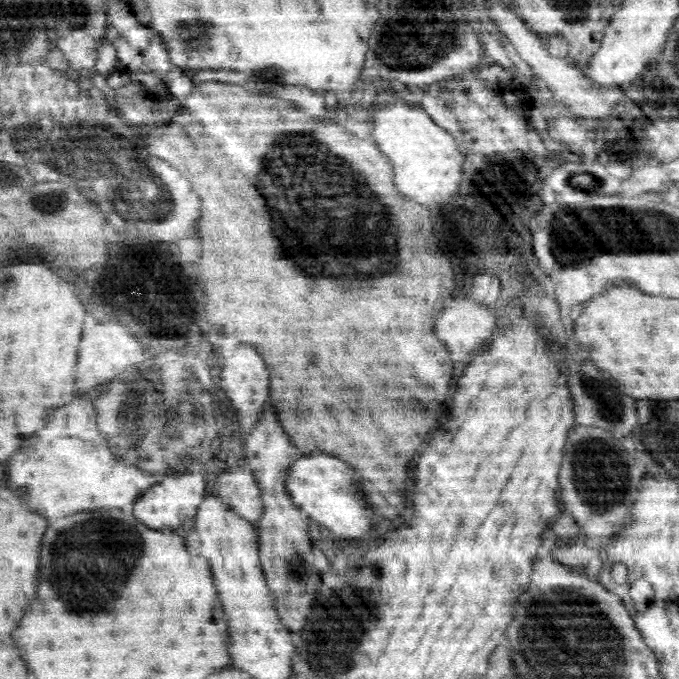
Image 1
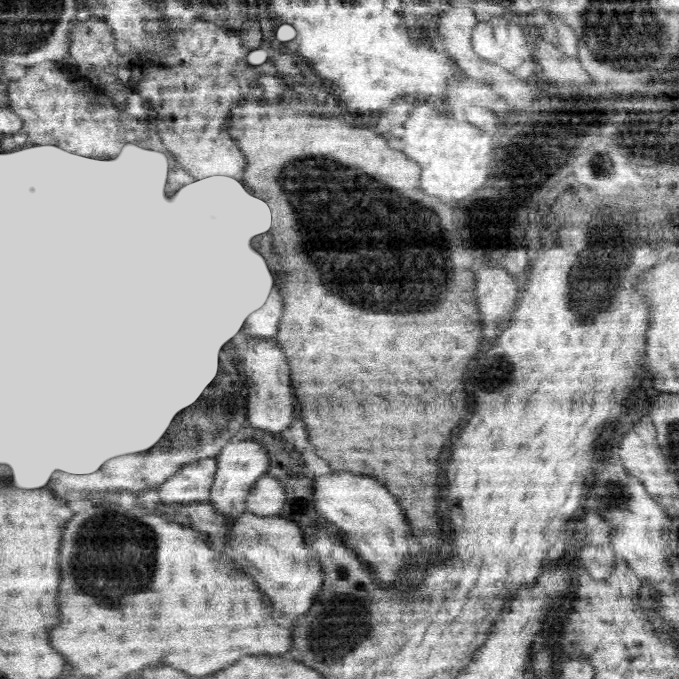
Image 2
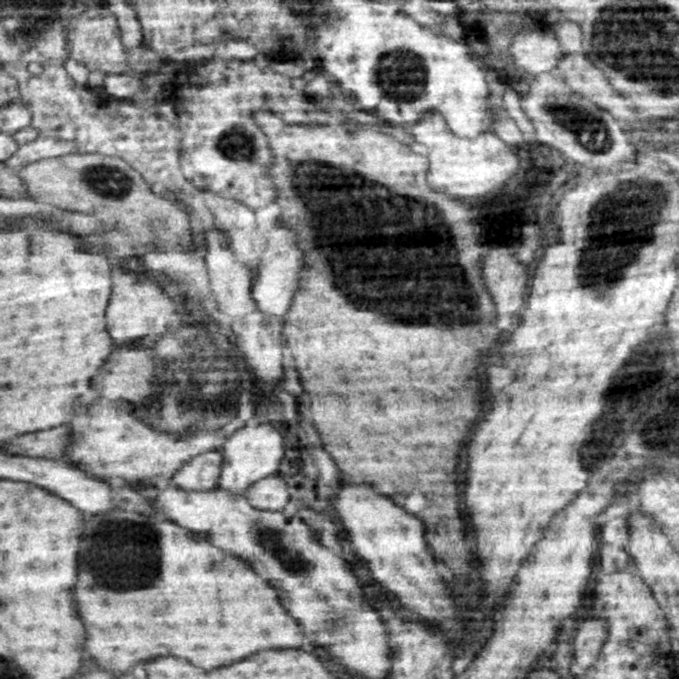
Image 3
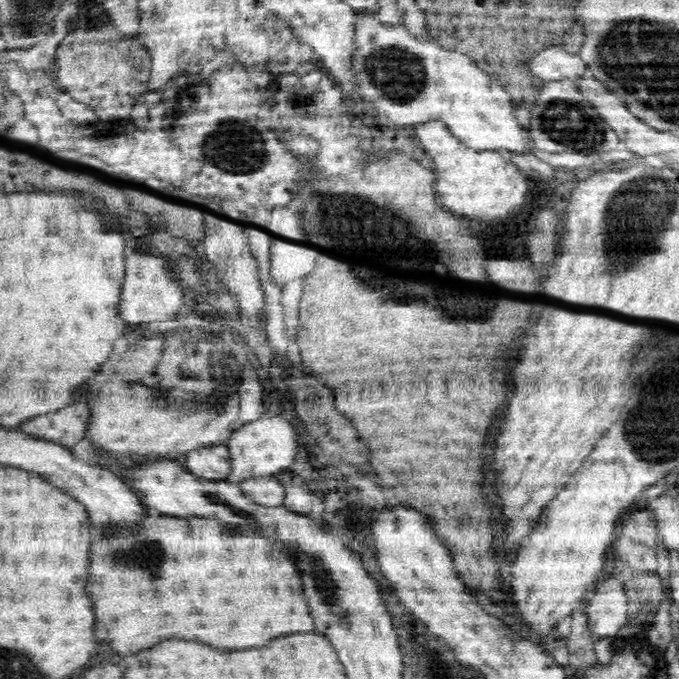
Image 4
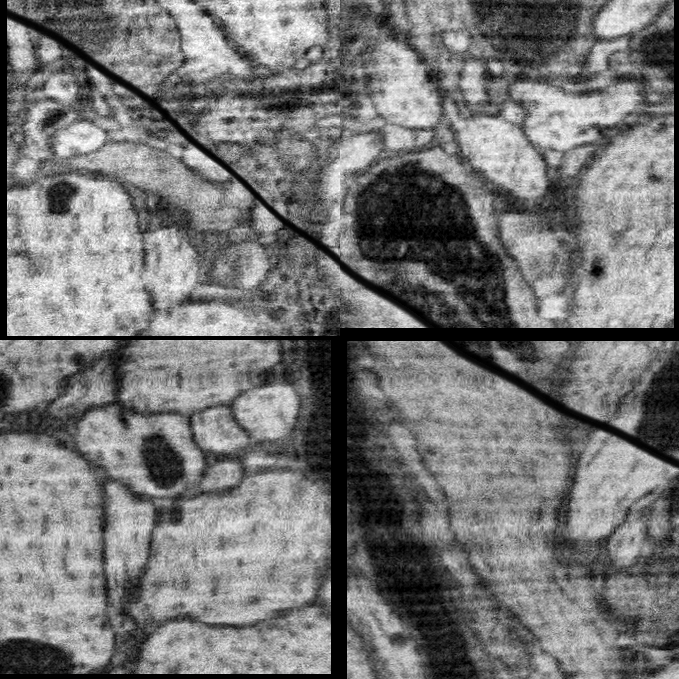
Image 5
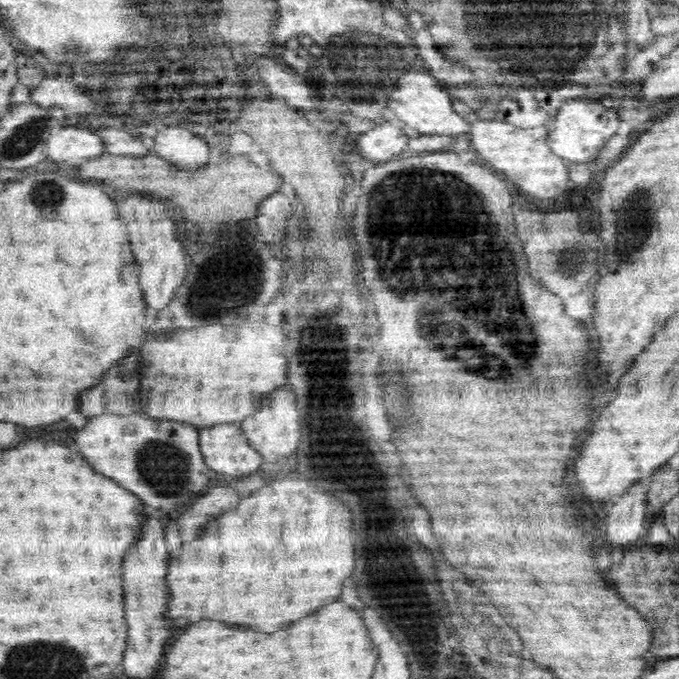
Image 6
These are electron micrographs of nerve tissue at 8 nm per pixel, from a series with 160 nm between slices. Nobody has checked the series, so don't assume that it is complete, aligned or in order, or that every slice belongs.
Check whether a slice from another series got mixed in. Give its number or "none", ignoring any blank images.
none

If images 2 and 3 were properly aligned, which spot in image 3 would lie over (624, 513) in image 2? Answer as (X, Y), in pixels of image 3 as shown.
(624, 513)

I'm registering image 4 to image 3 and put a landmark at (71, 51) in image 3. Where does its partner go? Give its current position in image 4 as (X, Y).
(68, 81)

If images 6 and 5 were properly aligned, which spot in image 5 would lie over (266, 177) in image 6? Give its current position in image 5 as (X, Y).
(267, 179)

